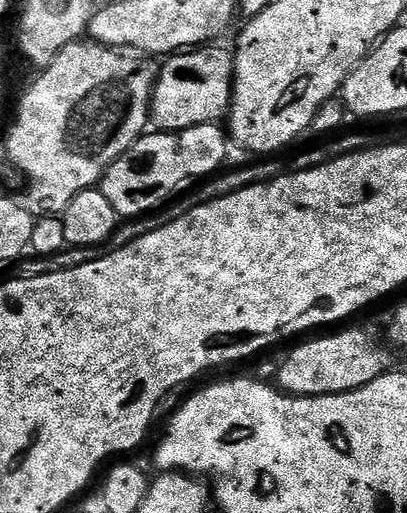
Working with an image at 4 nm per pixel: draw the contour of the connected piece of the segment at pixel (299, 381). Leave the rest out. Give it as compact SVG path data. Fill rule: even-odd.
M353 327L350 331L337 331L334 335L325 335L322 339L309 339L301 343L281 363L275 383L287 395L338 395L344 391L354 391L390 370L389 355L365 331Z

